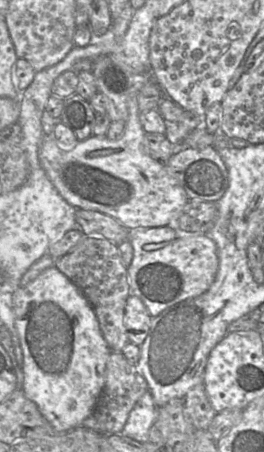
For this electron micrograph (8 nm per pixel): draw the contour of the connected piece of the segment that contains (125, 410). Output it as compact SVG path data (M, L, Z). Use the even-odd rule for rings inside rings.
M111 351L106 363L105 382L93 411L103 434L120 434L130 411L143 394L149 391L145 378L136 371L121 352Z

